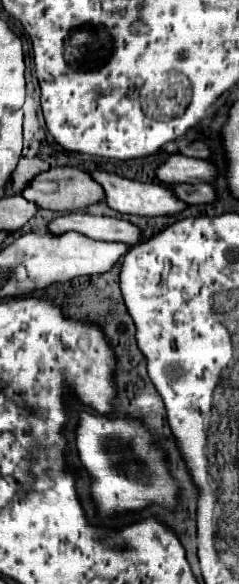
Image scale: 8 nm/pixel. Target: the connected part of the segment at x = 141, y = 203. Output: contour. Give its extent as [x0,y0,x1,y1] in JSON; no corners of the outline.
[91,170,187,216]

